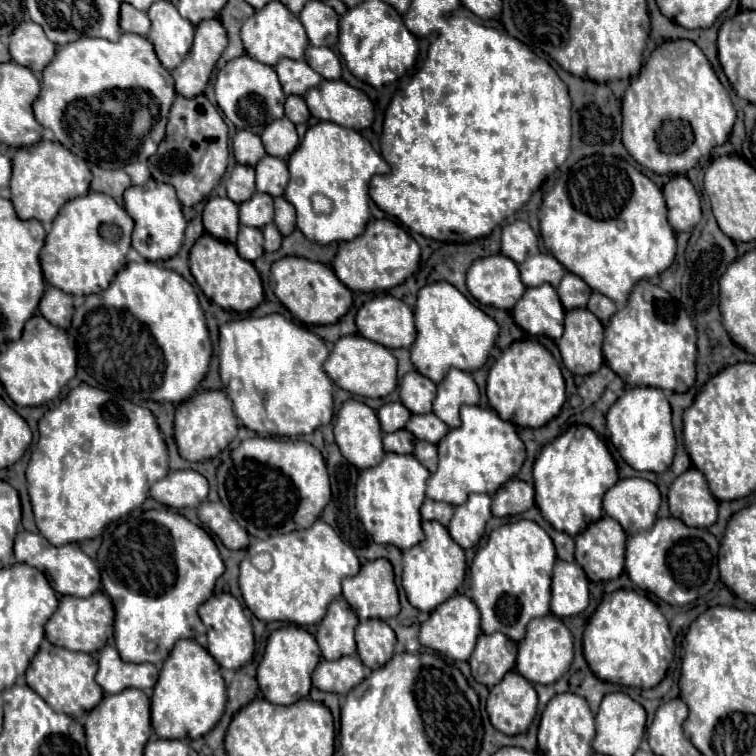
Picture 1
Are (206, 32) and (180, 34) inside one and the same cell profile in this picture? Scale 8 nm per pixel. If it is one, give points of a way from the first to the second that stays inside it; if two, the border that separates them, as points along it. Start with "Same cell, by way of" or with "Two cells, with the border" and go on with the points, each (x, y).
Two cells, with the border (171, 71), (182, 63), (182, 60), (190, 51), (193, 44), (195, 27)

